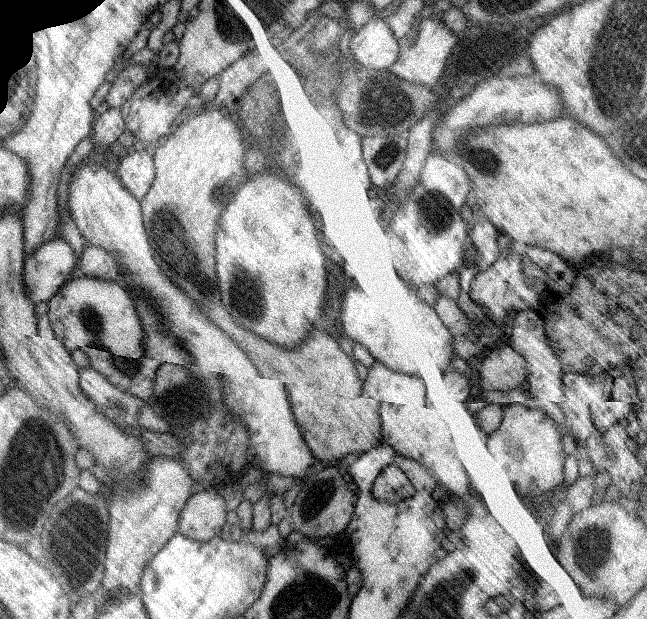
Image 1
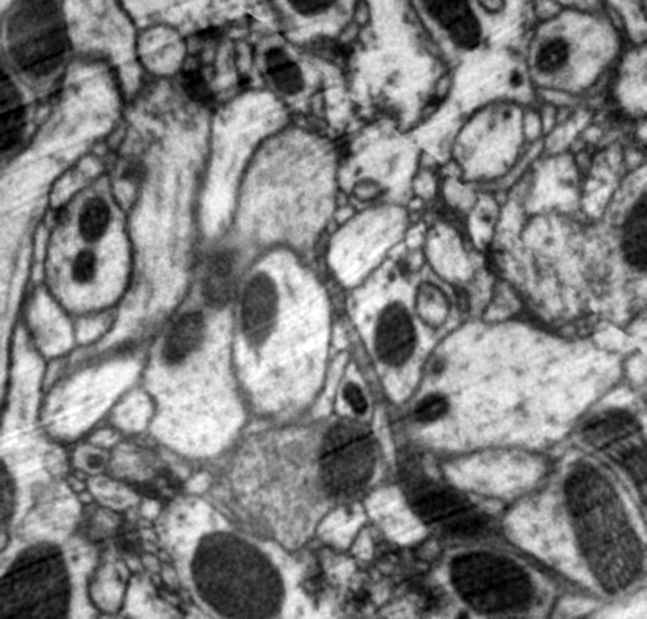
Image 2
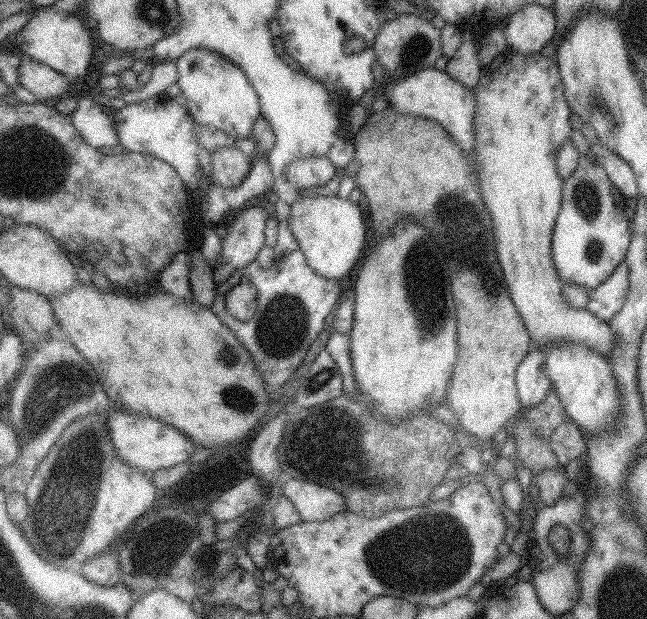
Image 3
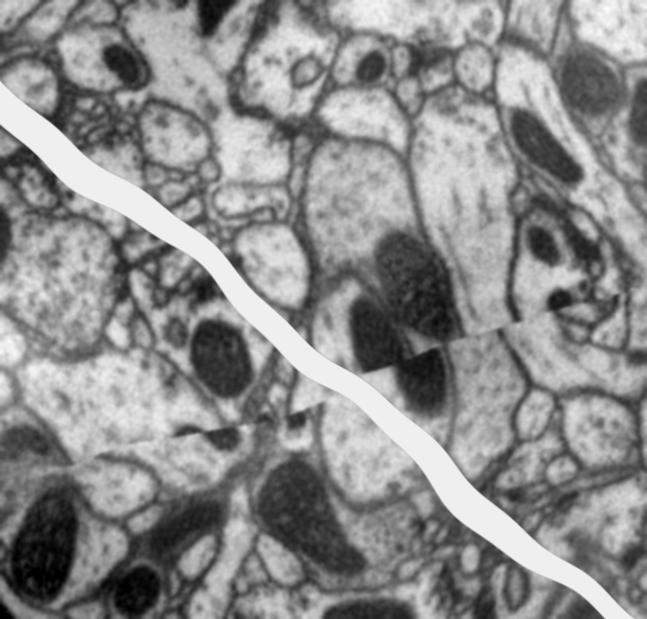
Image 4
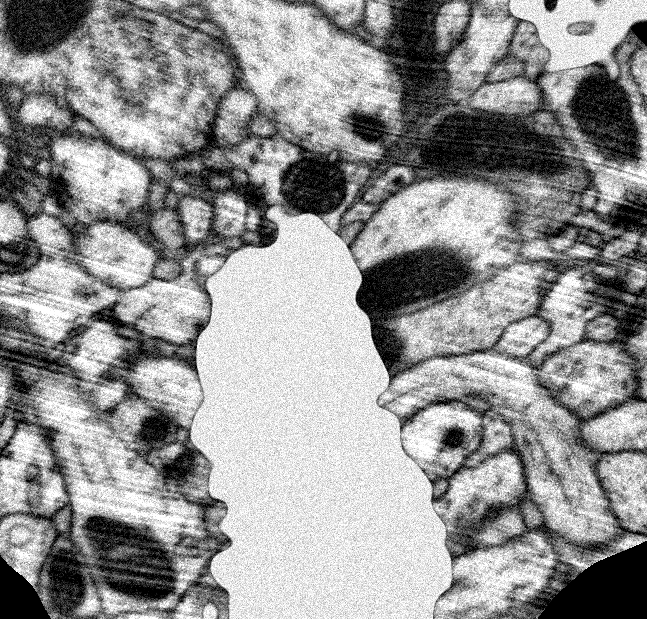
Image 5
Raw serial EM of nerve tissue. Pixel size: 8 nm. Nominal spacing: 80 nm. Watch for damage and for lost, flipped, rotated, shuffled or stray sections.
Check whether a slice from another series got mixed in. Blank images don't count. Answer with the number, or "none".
none

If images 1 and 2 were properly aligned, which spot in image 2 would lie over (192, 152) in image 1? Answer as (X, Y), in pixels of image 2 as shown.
(198, 426)

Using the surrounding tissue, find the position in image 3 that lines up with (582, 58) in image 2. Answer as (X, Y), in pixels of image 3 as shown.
(113, 17)

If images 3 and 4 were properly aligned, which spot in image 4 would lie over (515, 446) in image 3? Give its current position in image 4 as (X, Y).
(504, 480)

